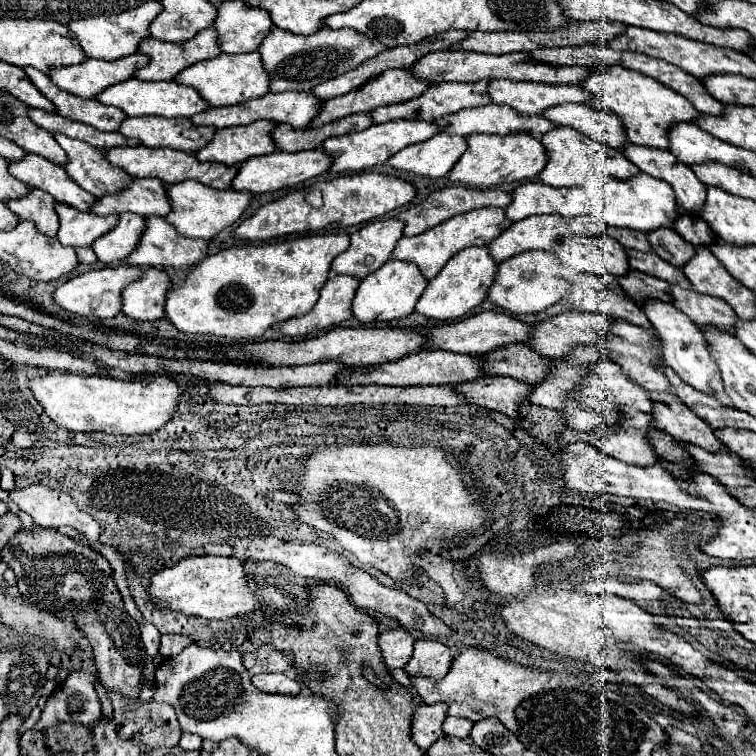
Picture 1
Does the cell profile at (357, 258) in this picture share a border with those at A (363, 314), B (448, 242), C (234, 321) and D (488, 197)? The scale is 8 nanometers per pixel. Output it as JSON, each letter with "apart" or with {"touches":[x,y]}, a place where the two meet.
{"A":{"touches":[376,269]},"B":{"touches":[394,246]},"C":{"touches":[338,255]},"D":{"touches":[403,222]}}

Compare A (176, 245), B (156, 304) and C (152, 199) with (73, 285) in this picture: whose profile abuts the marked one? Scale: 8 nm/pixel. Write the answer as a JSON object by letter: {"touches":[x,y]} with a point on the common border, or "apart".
{"A":{"touches":[134,265]},"B":{"touches":[126,287]},"C":"apart"}

